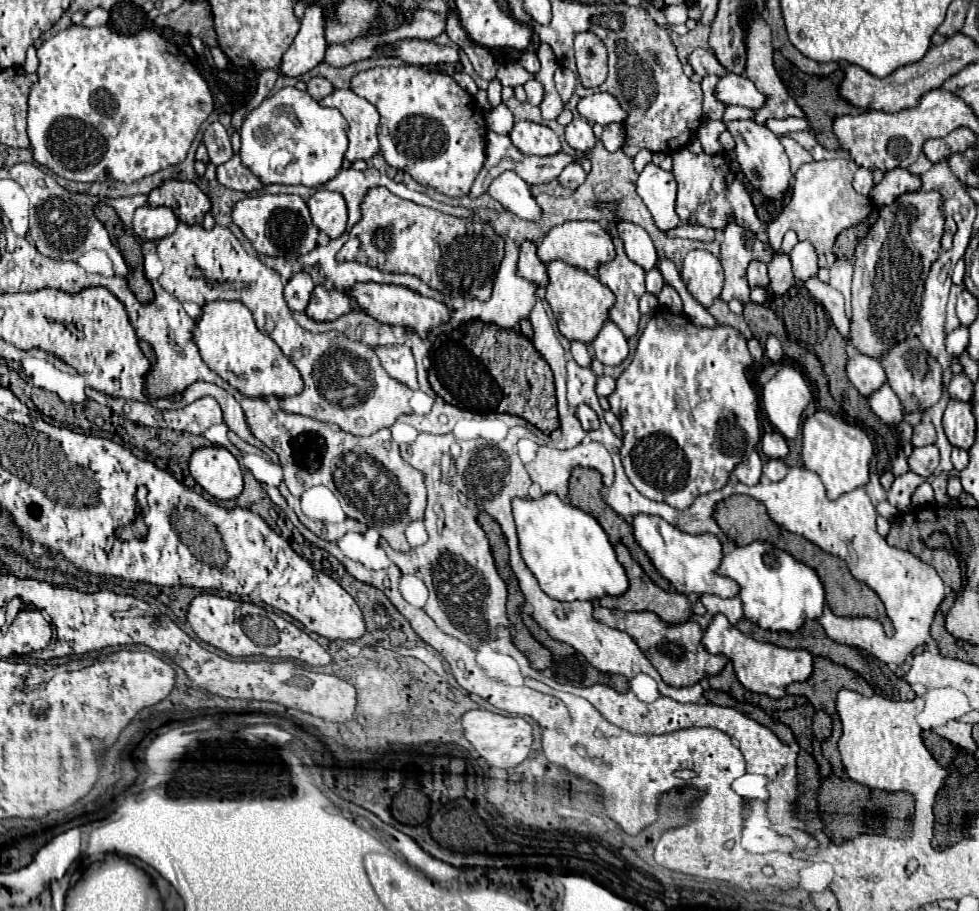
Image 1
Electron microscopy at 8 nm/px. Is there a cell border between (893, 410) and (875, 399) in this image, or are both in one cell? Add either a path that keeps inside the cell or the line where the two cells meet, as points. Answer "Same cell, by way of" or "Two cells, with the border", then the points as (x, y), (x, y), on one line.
Same cell, by way of (883, 409)

